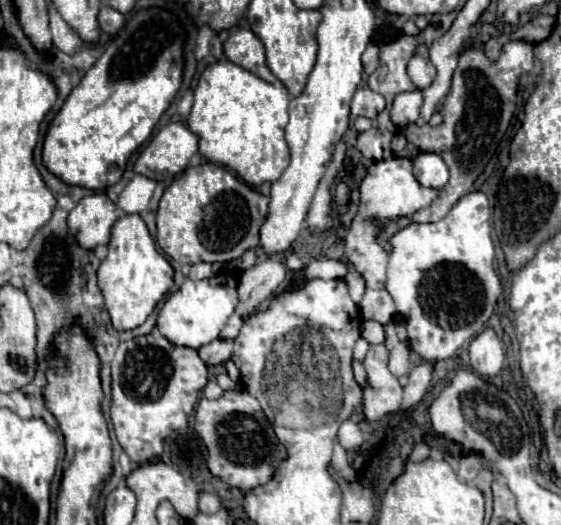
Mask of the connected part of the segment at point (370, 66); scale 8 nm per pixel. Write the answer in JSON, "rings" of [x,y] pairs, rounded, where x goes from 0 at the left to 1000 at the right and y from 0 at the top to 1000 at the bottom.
{"rings":[[[660,84],[652,91],[652,99],[645,103],[645,122],[649,122],[652,141],[663,141],[674,130],[674,103],[677,103],[677,95],[670,84]]]}

